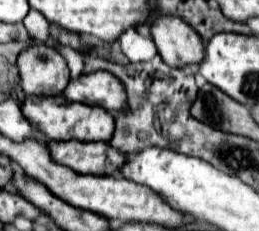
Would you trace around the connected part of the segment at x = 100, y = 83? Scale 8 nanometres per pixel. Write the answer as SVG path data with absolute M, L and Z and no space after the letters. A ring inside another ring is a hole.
M93 71L71 79L67 89L61 93L67 101L77 101L85 105L99 105L109 113L117 113L127 105L127 95L123 83L107 71Z

